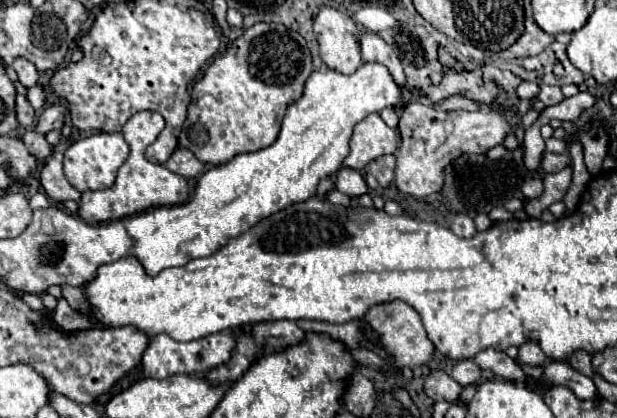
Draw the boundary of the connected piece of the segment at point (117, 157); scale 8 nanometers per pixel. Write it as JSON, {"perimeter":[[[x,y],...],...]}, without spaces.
{"perimeter":[[[95,133],[91,137],[75,141],[65,151],[65,175],[69,183],[81,193],[109,189],[115,183],[117,169],[123,165],[127,155],[129,155],[129,145],[125,143],[121,133]]]}

